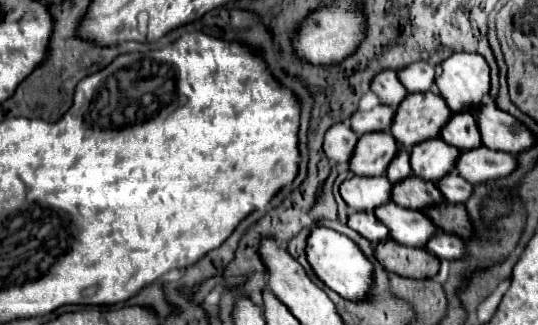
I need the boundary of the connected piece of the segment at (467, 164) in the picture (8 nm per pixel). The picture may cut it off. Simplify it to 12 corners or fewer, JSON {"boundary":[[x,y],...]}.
{"boundary":[[463,152],[457,172],[473,182],[509,176],[517,158],[505,152]]}

